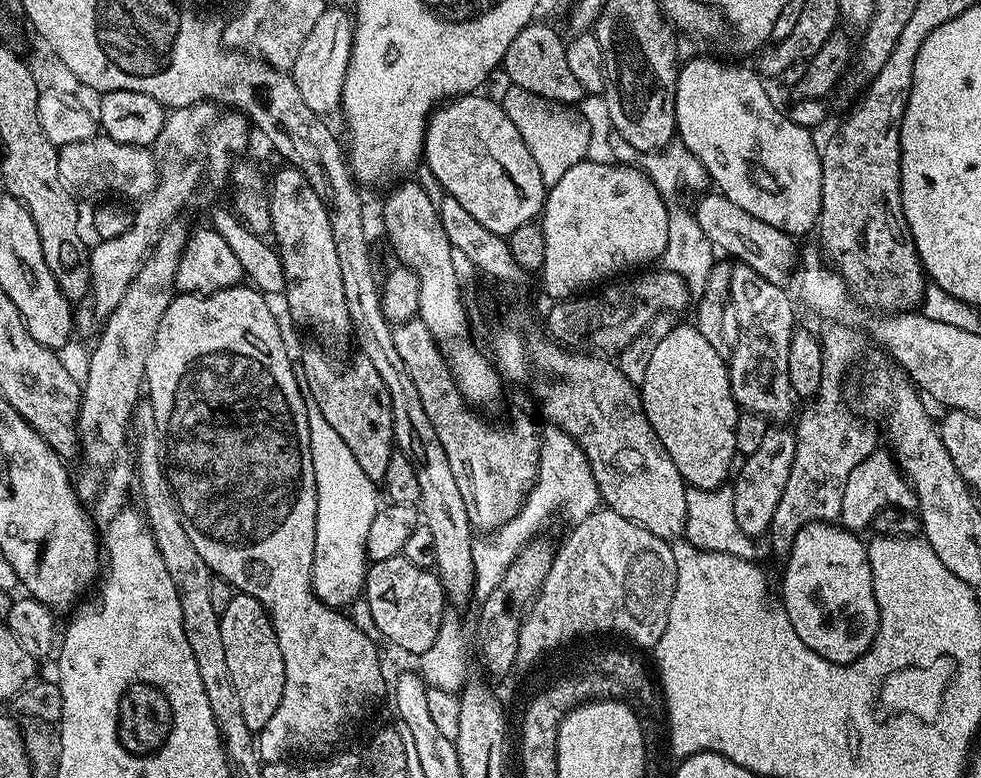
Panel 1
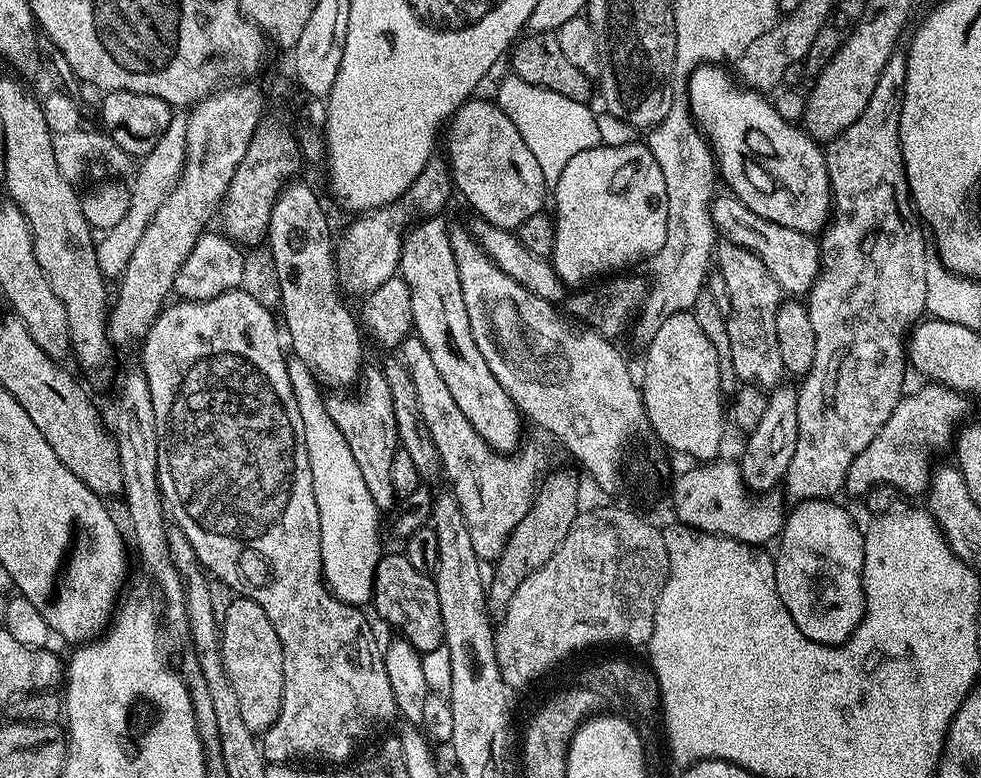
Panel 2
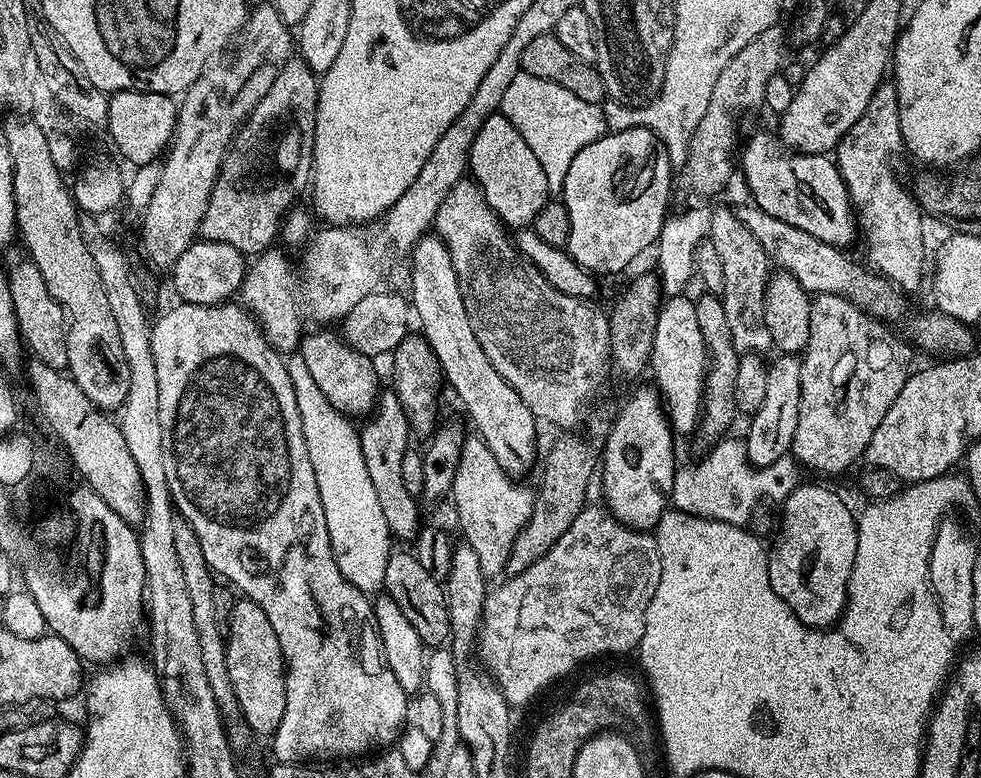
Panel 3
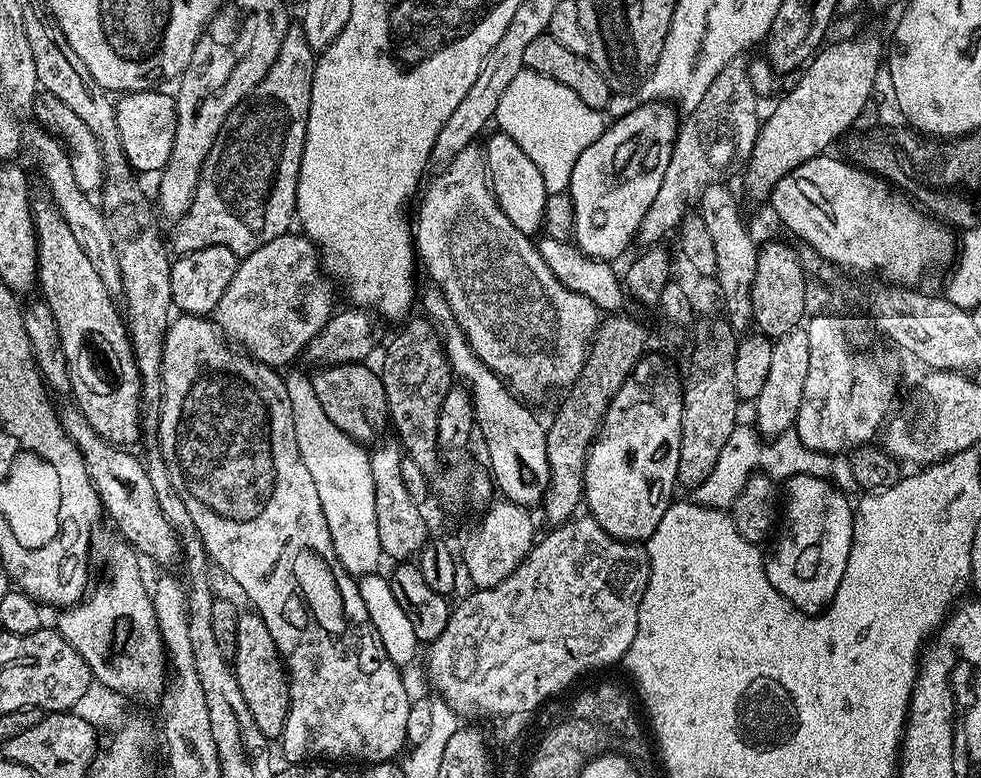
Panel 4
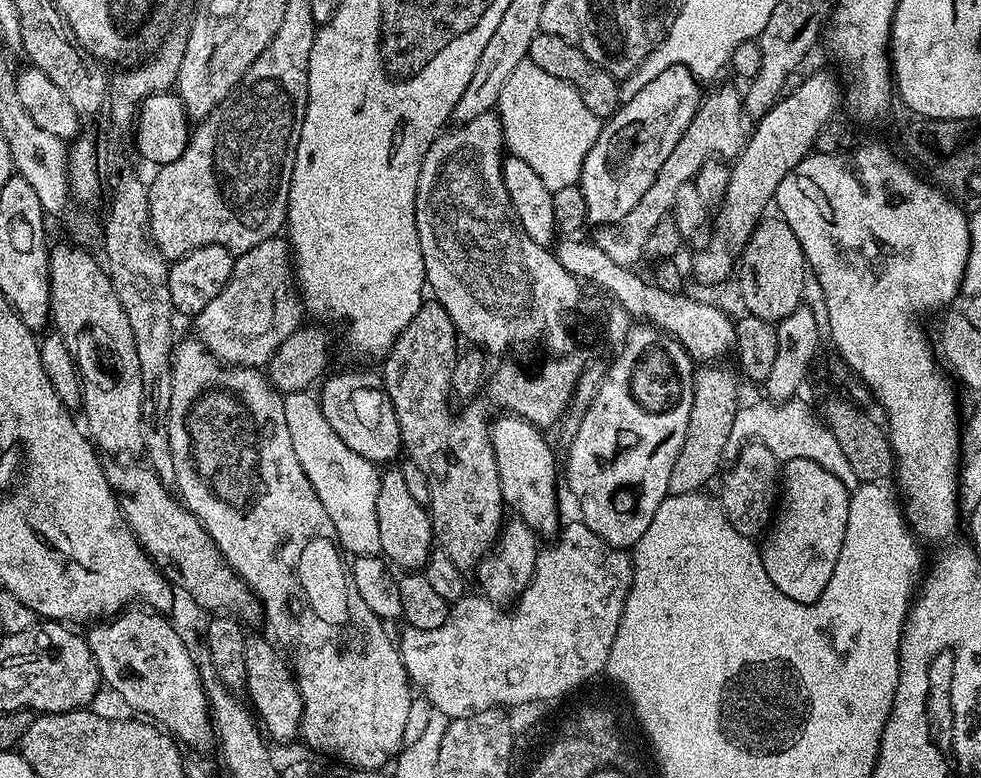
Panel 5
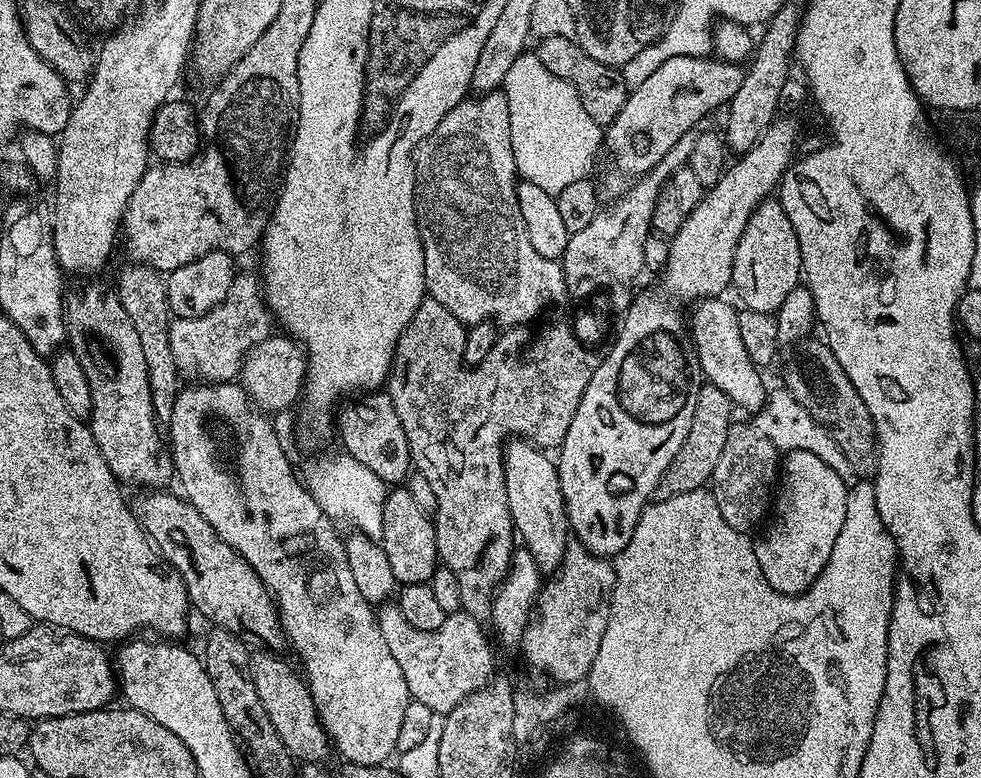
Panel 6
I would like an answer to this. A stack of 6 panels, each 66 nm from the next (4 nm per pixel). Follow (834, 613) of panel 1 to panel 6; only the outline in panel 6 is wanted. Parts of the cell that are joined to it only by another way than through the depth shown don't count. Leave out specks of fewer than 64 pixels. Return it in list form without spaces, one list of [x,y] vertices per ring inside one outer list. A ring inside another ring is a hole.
[[[794,450],[793,452],[783,453],[782,459],[778,464],[778,487],[774,492],[774,511],[767,521],[767,524],[769,523],[768,529],[760,537],[755,537],[754,540],[756,553],[758,554],[758,566],[762,566],[762,574],[766,578],[766,582],[770,582],[770,586],[774,586],[776,592],[781,592],[787,596],[798,596],[800,593],[808,591],[808,587],[818,578],[818,574],[822,574],[826,562],[830,562],[830,554],[834,550],[834,542],[838,542],[838,533],[842,530],[842,522],[846,522],[849,491],[849,485],[844,484],[842,478],[838,478],[838,474],[834,474],[834,470],[830,466],[826,466],[826,462],[822,462],[822,458],[818,458],[818,454],[810,454],[810,450]]]

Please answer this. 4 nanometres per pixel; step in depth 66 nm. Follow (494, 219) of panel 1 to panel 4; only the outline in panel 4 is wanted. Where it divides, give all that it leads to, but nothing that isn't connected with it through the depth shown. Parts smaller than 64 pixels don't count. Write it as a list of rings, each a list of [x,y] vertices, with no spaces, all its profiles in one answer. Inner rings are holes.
[[[493,131],[493,136],[486,143],[486,159],[488,162],[488,178],[492,186],[492,192],[496,196],[498,206],[522,230],[522,234],[535,237],[544,227],[544,211],[546,210],[546,198],[549,192],[546,190],[546,182],[542,182],[542,173],[538,166],[530,162],[530,157],[522,151],[522,146],[514,142],[505,132]]]

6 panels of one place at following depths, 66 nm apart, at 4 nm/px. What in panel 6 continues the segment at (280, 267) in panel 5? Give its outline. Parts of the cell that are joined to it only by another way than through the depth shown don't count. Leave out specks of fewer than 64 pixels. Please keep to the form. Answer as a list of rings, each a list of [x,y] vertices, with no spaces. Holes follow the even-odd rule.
[[[244,271],[236,275],[230,294],[217,308],[198,318],[173,319],[168,326],[170,350],[181,377],[210,384],[235,381],[248,351],[268,339],[273,332],[274,317],[264,301],[261,281]]]

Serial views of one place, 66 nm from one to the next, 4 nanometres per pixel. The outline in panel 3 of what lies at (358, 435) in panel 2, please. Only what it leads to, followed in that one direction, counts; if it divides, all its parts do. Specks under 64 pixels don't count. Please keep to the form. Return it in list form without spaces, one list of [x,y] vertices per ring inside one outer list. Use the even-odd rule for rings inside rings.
[[[391,390],[384,391],[379,393],[374,411],[358,428],[362,458],[366,458],[366,470],[370,474],[370,483],[374,485],[374,494],[378,494],[378,503],[382,506],[382,515],[386,518],[388,531],[397,541],[412,542],[422,527],[422,521],[420,521],[421,505],[417,497],[412,496],[402,482],[402,454],[410,450],[408,444],[410,429],[396,393]]]

